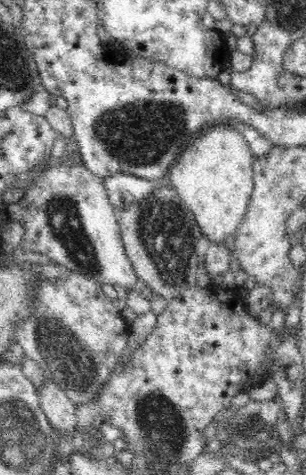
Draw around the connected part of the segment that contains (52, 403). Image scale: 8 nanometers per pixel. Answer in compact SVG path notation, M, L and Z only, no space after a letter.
M45 377L38 397L52 427L60 433L76 429L76 407L63 389Z

